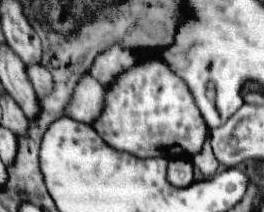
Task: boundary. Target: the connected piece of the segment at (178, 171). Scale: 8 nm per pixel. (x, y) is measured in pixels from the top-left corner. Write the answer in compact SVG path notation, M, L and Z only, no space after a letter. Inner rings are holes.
M172 158L170 164L168 164L168 180L170 184L174 184L176 188L186 188L192 184L192 174L194 168L192 168L192 162L186 160L186 158Z

